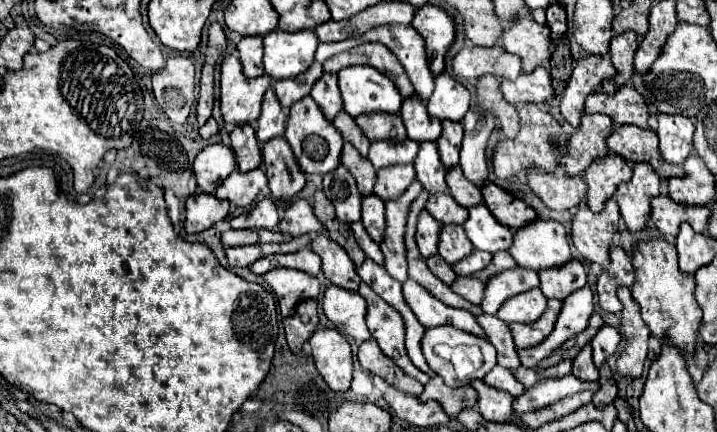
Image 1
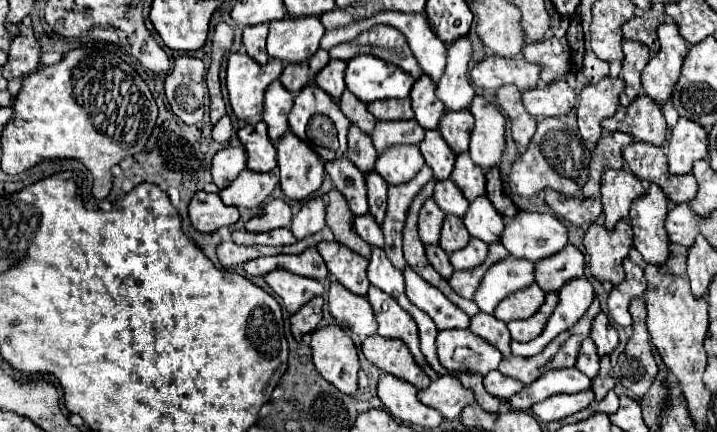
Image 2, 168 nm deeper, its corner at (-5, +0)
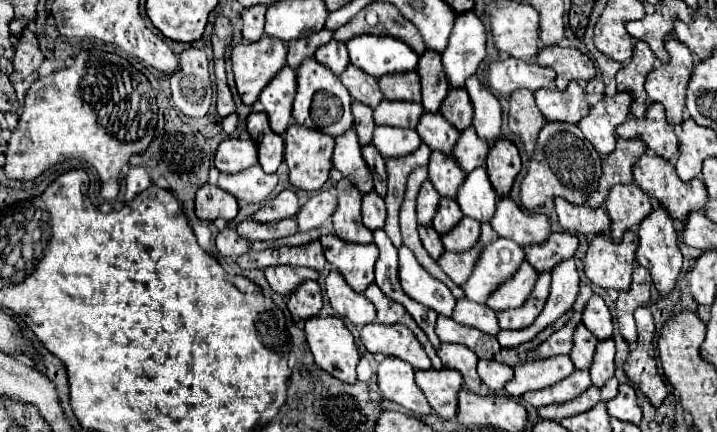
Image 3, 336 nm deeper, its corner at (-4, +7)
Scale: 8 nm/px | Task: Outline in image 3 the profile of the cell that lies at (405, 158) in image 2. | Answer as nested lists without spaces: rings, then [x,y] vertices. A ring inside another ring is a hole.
[[[377,126],[373,132],[373,144],[383,158],[401,158],[415,152],[421,146],[421,138],[415,130]]]

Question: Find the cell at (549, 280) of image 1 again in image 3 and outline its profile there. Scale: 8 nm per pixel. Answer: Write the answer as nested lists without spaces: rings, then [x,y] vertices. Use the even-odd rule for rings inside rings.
[[[553,232],[543,244],[525,246],[525,260],[537,270],[537,274],[551,272],[557,262],[569,260],[575,256],[579,248],[579,240],[575,234],[569,232]]]

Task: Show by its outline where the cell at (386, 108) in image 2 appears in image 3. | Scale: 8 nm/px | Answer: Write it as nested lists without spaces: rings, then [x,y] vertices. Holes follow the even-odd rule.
[[[417,72],[409,74],[389,74],[379,80],[379,90],[385,100],[401,102],[421,102],[421,84]]]

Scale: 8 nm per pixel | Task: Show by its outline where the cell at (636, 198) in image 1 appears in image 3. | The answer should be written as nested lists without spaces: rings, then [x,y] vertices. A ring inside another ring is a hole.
[[[657,204],[655,210],[651,210],[651,214],[639,224],[637,234],[639,234],[637,262],[651,272],[653,284],[659,290],[659,294],[669,294],[675,286],[675,280],[681,272],[681,262],[683,262],[683,256],[681,256],[679,244],[677,244],[677,232],[673,226],[673,218],[667,214],[667,210],[663,210],[663,206]]]

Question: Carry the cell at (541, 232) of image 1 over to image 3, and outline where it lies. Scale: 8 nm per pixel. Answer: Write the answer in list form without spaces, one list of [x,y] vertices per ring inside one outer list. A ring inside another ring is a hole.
[[[499,198],[495,216],[491,218],[491,226],[495,228],[495,232],[497,232],[501,238],[513,240],[513,242],[517,242],[519,246],[543,244],[543,242],[551,236],[551,232],[553,232],[553,230],[551,230],[551,222],[549,222],[549,216],[545,216],[545,214],[527,214],[527,212],[523,212],[511,198]]]

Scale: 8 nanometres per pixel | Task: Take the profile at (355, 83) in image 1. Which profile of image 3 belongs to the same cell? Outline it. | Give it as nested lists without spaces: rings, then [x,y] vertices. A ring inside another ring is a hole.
[[[355,36],[347,42],[353,66],[375,78],[387,74],[405,74],[417,68],[419,56],[401,40],[389,36]]]

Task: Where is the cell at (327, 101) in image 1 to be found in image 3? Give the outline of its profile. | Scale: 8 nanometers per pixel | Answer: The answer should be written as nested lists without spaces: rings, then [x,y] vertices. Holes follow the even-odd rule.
[[[331,40],[329,44],[321,46],[317,52],[315,52],[315,60],[323,66],[327,66],[331,72],[335,72],[337,76],[347,68],[349,64],[349,56],[347,56],[347,48],[343,42],[335,42]]]

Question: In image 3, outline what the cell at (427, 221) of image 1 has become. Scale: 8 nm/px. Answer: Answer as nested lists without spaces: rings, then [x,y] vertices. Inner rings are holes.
[[[427,180],[423,186],[421,186],[421,192],[417,196],[417,220],[421,226],[431,226],[433,222],[433,216],[439,208],[439,192],[433,188],[433,184]]]

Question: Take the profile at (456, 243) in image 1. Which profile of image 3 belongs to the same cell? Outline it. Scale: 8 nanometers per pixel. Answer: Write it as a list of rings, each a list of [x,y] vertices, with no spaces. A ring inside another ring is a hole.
[[[441,198],[439,202],[439,210],[433,218],[433,228],[439,234],[447,234],[449,230],[453,230],[453,226],[457,226],[457,222],[461,222],[463,212],[459,210],[459,204],[453,198]]]

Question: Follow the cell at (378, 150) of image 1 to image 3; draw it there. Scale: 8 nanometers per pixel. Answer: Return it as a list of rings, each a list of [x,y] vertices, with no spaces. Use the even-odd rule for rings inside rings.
[[[381,100],[375,108],[373,118],[377,126],[391,126],[391,128],[415,128],[421,118],[421,104],[415,102],[389,102]]]

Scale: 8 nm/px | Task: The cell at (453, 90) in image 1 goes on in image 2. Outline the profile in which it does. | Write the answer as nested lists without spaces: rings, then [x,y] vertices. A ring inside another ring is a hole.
[[[462,35],[448,47],[448,63],[444,75],[436,85],[436,95],[446,105],[448,111],[466,109],[474,97],[474,89],[468,81],[470,59],[472,41],[468,35]]]

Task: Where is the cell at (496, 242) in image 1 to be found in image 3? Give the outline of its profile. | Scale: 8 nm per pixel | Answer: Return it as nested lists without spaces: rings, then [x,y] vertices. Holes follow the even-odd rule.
[[[475,168],[471,174],[467,174],[463,186],[459,188],[457,204],[465,216],[481,224],[491,220],[491,214],[495,214],[497,194],[483,168]]]

